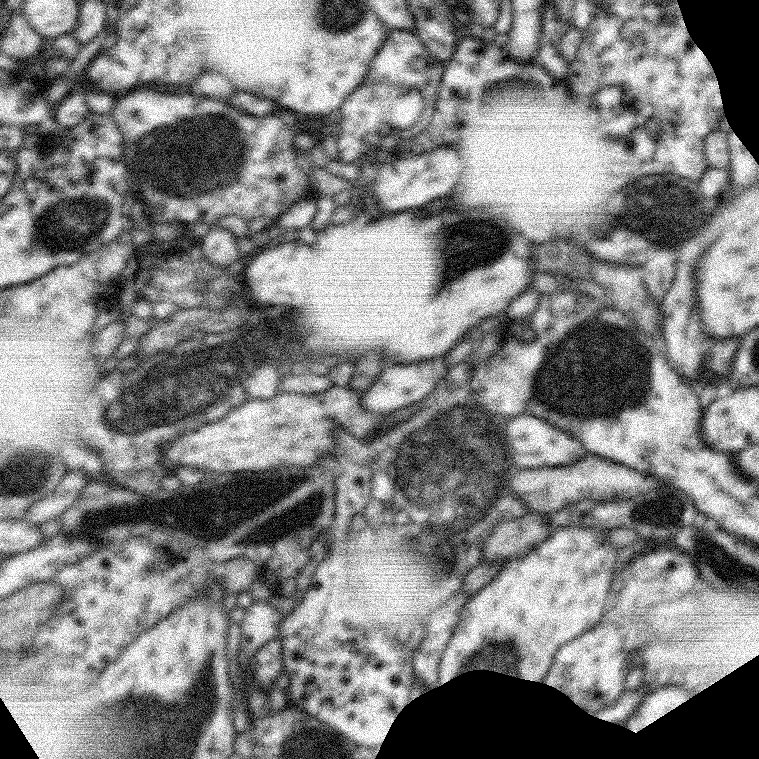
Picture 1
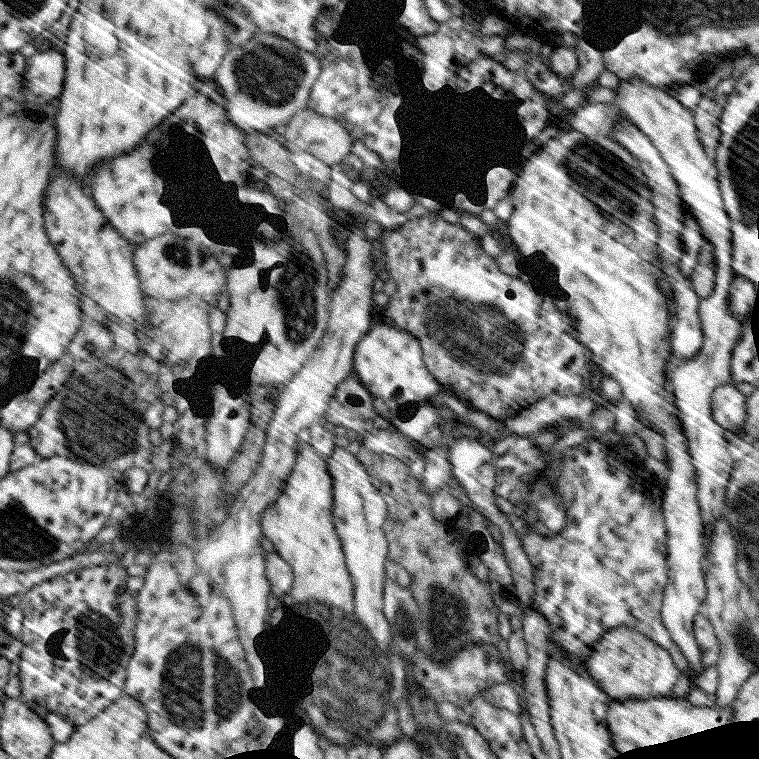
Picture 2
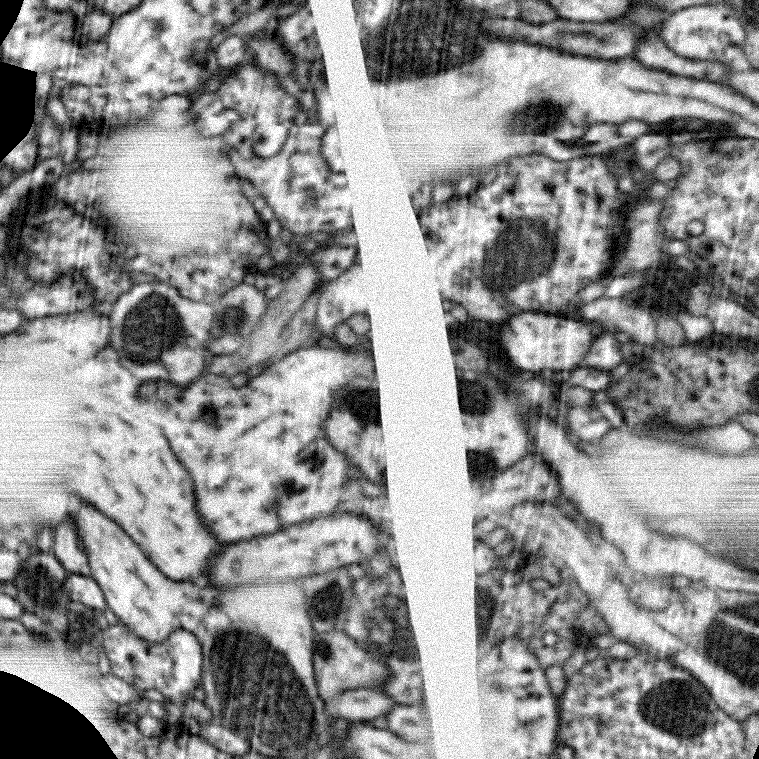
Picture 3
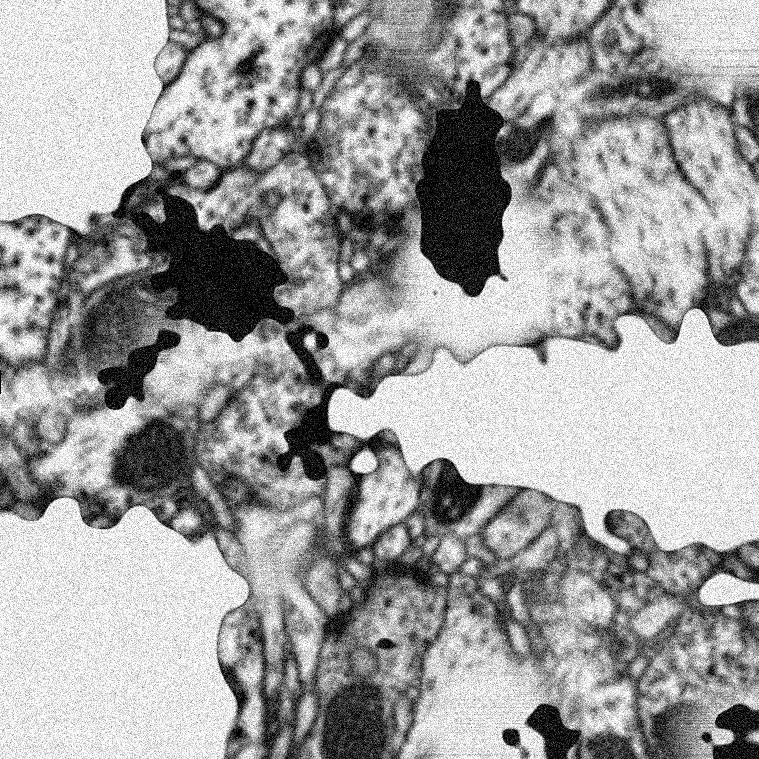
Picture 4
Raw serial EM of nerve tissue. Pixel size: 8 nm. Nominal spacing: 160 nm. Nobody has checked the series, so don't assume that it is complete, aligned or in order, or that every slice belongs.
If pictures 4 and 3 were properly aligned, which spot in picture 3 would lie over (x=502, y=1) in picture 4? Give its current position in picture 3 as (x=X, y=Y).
(x=6, y=296)

